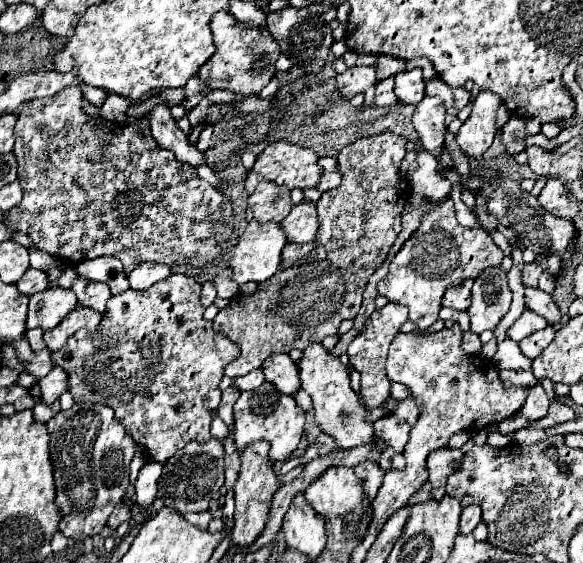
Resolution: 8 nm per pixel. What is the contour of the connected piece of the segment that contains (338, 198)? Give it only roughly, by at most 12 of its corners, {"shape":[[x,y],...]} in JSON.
{"shape":[[403,136],[339,152],[315,260],[219,310],[243,376],[357,316],[401,232]]}

